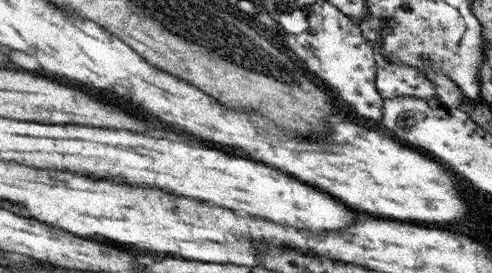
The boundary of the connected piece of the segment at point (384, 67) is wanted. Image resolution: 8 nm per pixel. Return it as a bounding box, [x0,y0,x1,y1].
[375,50,436,100]

